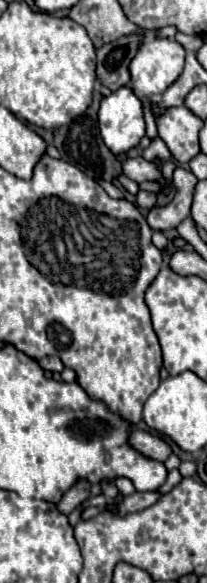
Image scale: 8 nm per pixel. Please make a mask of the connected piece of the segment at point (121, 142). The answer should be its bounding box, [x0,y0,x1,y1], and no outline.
[98,86,146,154]

